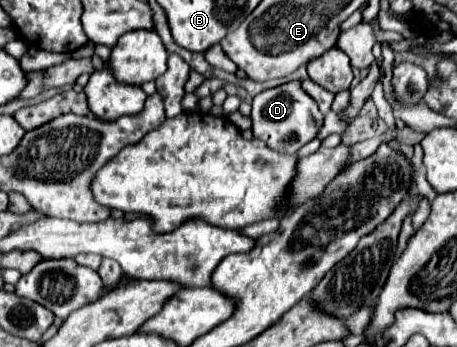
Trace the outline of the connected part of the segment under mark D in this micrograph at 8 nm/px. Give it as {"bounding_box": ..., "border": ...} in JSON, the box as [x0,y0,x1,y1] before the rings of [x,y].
{"bounding_box":[253,80,323,154],"border":[[[301,80],[285,82],[281,86],[269,88],[253,98],[253,136],[267,142],[273,150],[287,150],[295,154],[303,144],[313,140],[323,124],[323,114],[319,112],[317,102],[303,90]]]}

